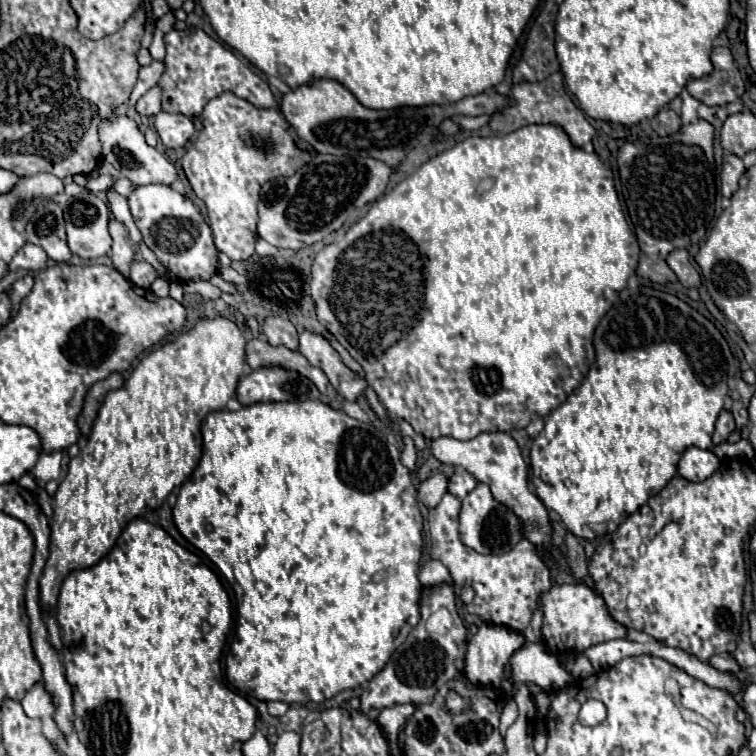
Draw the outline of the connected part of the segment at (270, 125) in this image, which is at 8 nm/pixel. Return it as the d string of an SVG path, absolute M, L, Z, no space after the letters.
M232 92L212 98L202 110L198 140L182 156L184 174L206 204L214 244L230 260L248 260L256 242L258 190L266 180L294 176L318 152L302 140L278 108L256 108Z

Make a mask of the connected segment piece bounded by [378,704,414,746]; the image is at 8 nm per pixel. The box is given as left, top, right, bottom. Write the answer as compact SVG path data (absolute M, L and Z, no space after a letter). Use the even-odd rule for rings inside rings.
M394 704L394 706L390 706L390 708L380 710L378 724L380 724L382 730L386 732L386 738L388 738L390 746L396 746L398 734L400 734L400 730L404 728L406 720L412 716L412 712L414 712L414 706L412 706L412 704Z

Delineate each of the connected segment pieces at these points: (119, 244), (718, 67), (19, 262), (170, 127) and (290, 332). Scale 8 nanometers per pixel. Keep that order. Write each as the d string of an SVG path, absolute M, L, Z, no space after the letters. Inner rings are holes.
M114 218L110 220L110 236L114 240L112 244L112 264L114 268L124 274L126 278L130 278L130 264L134 262L134 254L136 254L136 246L132 244L132 240L128 238L128 230L116 222Z
M728 48L712 50L714 70L698 80L690 80L686 90L708 106L724 106L744 94L744 80L740 82L740 70Z
M28 242L16 252L16 256L10 262L10 268L12 270L22 268L22 270L30 270L30 272L40 272L46 268L46 264L48 264L48 256L46 256L44 248Z
M158 112L154 116L154 126L166 148L182 148L194 134L194 124L184 114Z
M272 316L264 322L264 338L272 346L286 346L288 350L298 350L298 332L290 320Z

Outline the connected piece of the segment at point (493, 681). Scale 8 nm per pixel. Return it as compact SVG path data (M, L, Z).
M483 623L468 642L464 674L472 684L498 688L510 656L526 644L522 633L506 626Z

